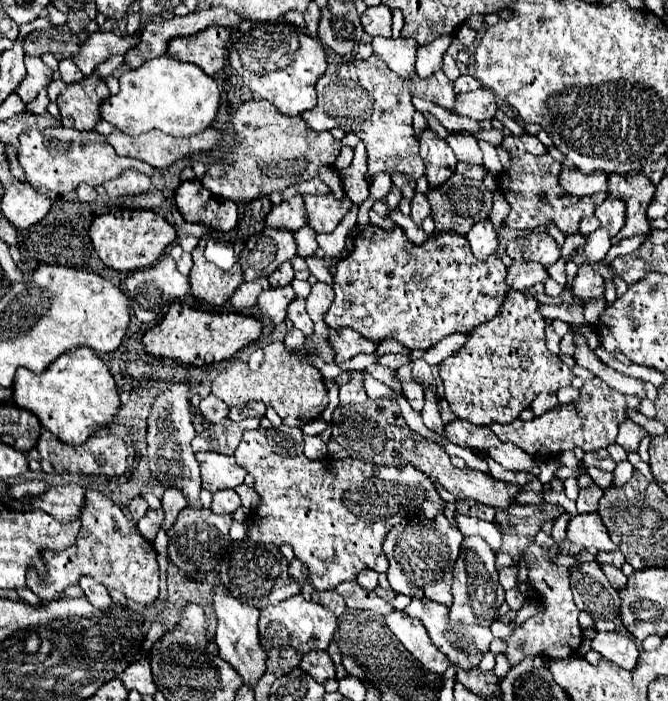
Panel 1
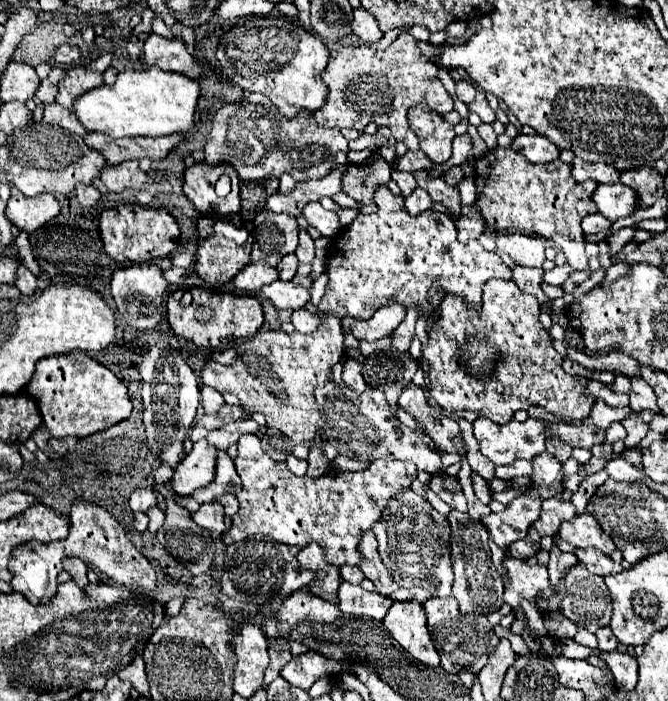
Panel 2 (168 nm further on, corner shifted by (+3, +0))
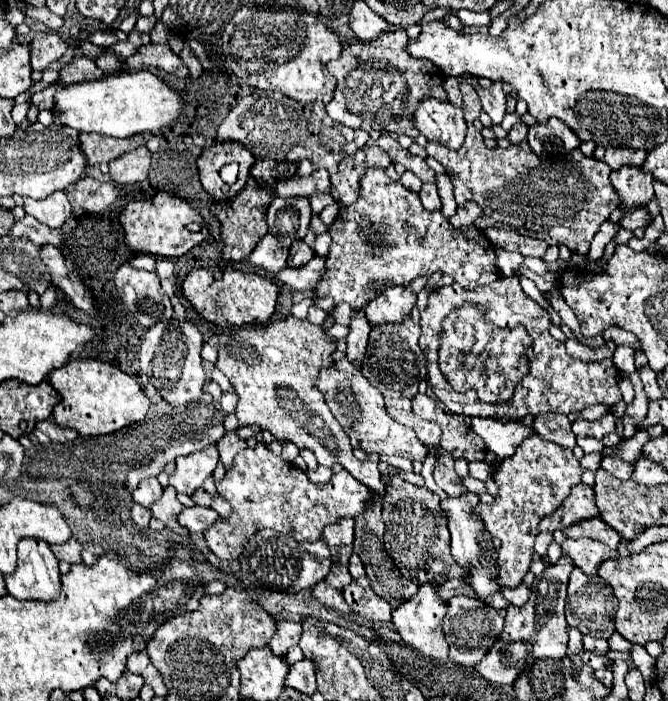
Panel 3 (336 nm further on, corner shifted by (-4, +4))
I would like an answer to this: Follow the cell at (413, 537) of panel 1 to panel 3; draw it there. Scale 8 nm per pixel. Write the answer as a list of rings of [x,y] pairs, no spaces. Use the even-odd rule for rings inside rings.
[[[399,477],[389,479],[385,487],[385,505],[383,505],[385,529],[385,549],[409,581],[423,583],[445,583],[453,577],[467,573],[461,565],[453,561],[449,549],[449,529],[445,513],[439,507],[439,495],[431,493],[427,487],[411,485]]]

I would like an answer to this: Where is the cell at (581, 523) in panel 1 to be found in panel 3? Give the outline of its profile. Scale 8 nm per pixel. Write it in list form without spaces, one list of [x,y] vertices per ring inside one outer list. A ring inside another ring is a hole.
[[[595,517],[595,519],[585,519],[585,521],[579,521],[571,527],[565,529],[565,535],[569,539],[579,539],[579,537],[591,537],[591,539],[597,539],[605,545],[609,545],[611,549],[617,549],[621,537],[615,529],[611,529],[601,517]]]

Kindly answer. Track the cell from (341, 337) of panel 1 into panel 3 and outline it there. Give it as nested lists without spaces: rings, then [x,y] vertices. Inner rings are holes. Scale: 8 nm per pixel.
[[[419,277],[407,289],[401,285],[393,285],[391,289],[383,291],[375,301],[371,301],[367,307],[363,307],[369,323],[375,325],[385,325],[385,323],[399,323],[403,321],[405,315],[411,313],[417,301],[417,293],[425,287],[427,277]]]

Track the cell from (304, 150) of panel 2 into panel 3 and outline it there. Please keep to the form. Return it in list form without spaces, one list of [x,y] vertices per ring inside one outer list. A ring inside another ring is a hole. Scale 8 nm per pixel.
[[[255,91],[249,97],[241,99],[237,107],[225,117],[221,127],[217,129],[217,141],[235,141],[245,145],[257,159],[273,159],[273,161],[289,161],[299,163],[309,159],[315,169],[327,169],[329,173],[337,173],[337,165],[343,157],[355,153],[365,147],[369,135],[365,131],[355,131],[345,125],[331,121],[323,103],[307,103],[301,105],[283,97],[279,91]]]

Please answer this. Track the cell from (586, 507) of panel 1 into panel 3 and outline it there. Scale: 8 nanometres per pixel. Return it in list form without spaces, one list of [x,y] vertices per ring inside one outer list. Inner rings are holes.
[[[603,457],[601,467],[621,479],[631,479],[631,475],[633,475],[633,463],[623,461],[621,457]]]

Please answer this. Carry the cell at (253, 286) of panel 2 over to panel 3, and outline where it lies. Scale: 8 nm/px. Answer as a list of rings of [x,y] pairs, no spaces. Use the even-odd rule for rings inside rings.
[[[267,233],[259,243],[257,247],[251,251],[249,255],[249,267],[257,269],[259,273],[267,273],[267,275],[275,275],[279,273],[287,263],[287,255],[289,255],[289,249],[281,247],[279,239],[271,233]]]

